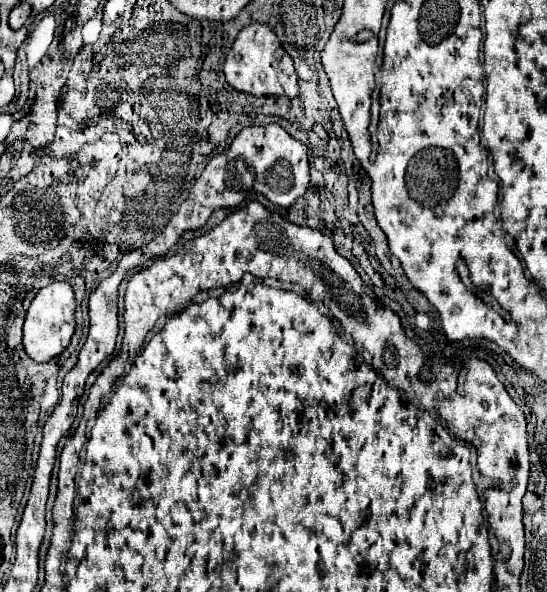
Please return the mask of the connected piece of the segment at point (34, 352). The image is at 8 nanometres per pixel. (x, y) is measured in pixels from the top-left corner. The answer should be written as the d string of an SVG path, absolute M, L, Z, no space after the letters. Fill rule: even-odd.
M54 281L38 291L38 295L32 299L32 305L24 321L24 349L30 359L34 359L36 363L46 363L56 355L60 355L70 345L70 339L76 329L74 311L76 311L76 297L70 283Z

